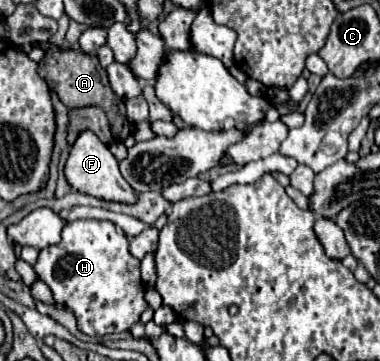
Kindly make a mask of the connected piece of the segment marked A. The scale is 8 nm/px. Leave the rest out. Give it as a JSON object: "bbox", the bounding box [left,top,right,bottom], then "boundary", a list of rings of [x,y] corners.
{"bbox":[40,44,134,142],"boundary":[[[42,44],[42,48],[46,48],[48,54],[46,54],[44,62],[40,62],[40,74],[48,82],[48,86],[52,90],[56,90],[56,94],[60,96],[60,100],[68,108],[100,106],[108,114],[108,120],[112,122],[114,138],[118,142],[124,142],[134,132],[134,124],[126,116],[124,102],[112,92],[110,82],[108,82],[108,74],[100,66],[98,58],[96,56],[88,56],[88,54],[82,54],[82,52],[76,52],[76,50],[60,50],[60,48],[50,46],[50,44]]]}

